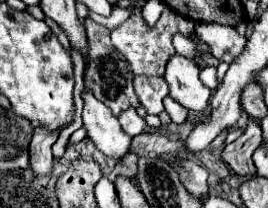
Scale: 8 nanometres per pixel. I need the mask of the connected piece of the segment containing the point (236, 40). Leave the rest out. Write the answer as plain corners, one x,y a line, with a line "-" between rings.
198,23
196,33
200,33
200,39
210,45
212,55
218,61
224,61
228,65
246,47
246,37
242,39
242,35
238,31
224,29
224,25
218,25
218,23

